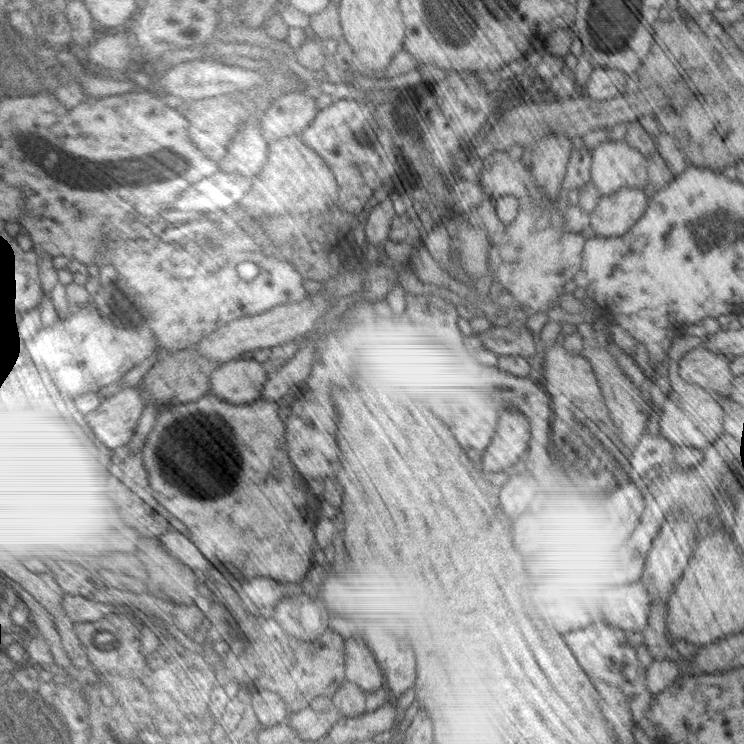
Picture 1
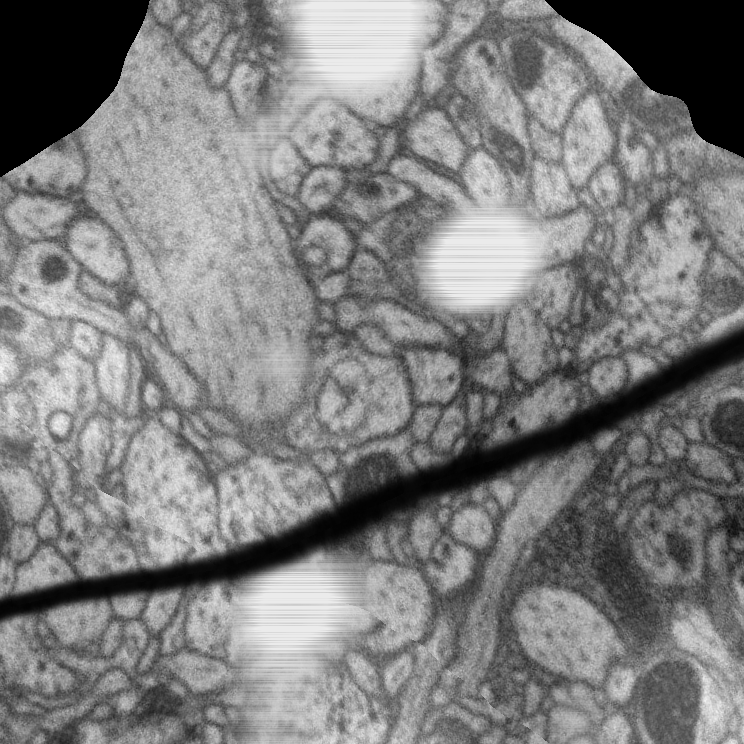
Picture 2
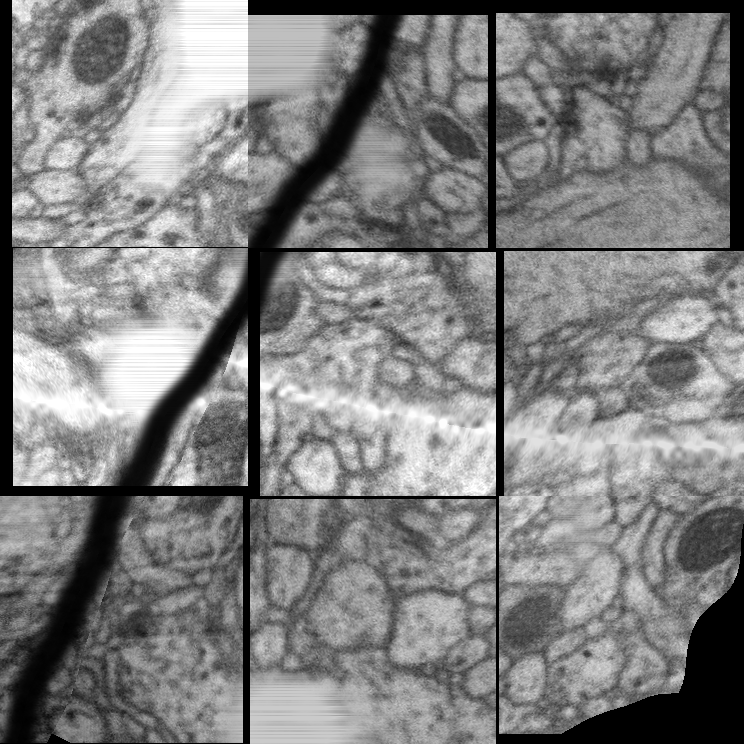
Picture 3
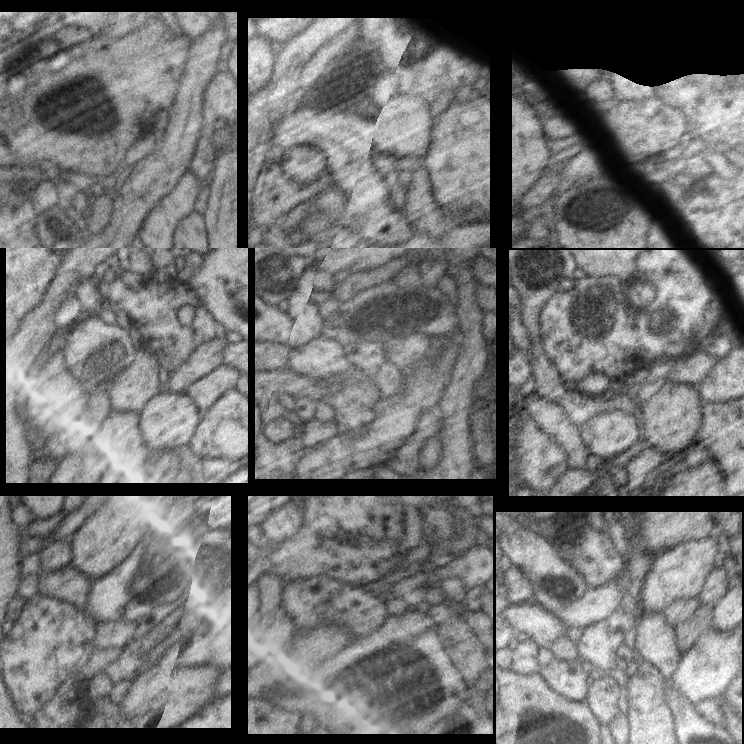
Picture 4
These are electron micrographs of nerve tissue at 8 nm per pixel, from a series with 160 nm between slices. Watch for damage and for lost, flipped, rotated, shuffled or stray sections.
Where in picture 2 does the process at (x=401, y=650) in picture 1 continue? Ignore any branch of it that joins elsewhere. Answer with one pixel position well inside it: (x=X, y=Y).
(x=94, y=246)

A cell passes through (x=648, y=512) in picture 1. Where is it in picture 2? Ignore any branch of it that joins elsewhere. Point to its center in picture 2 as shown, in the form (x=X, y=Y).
(x=317, y=190)

